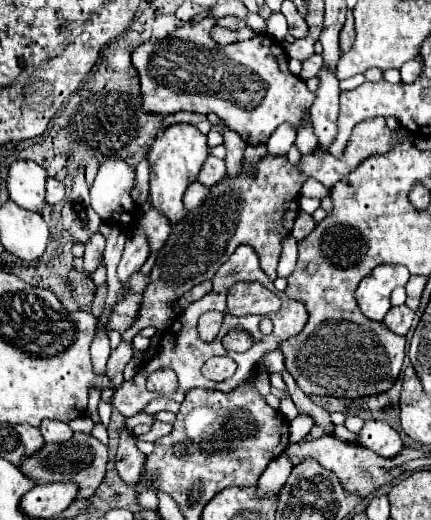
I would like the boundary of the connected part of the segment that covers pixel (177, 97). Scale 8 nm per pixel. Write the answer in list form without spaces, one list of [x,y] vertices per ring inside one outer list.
[[[203,17],[197,23],[187,21],[181,27],[177,27],[171,37],[145,41],[133,51],[131,63],[139,73],[141,109],[153,115],[173,115],[177,111],[195,111],[203,115],[217,113],[227,123],[227,127],[237,131],[249,145],[267,143],[277,125],[285,121],[299,127],[315,95],[307,89],[305,81],[289,73],[287,55],[283,47],[269,35],[257,35],[253,39],[237,41],[231,45],[219,45],[209,37],[209,23],[215,23],[215,19]]]

